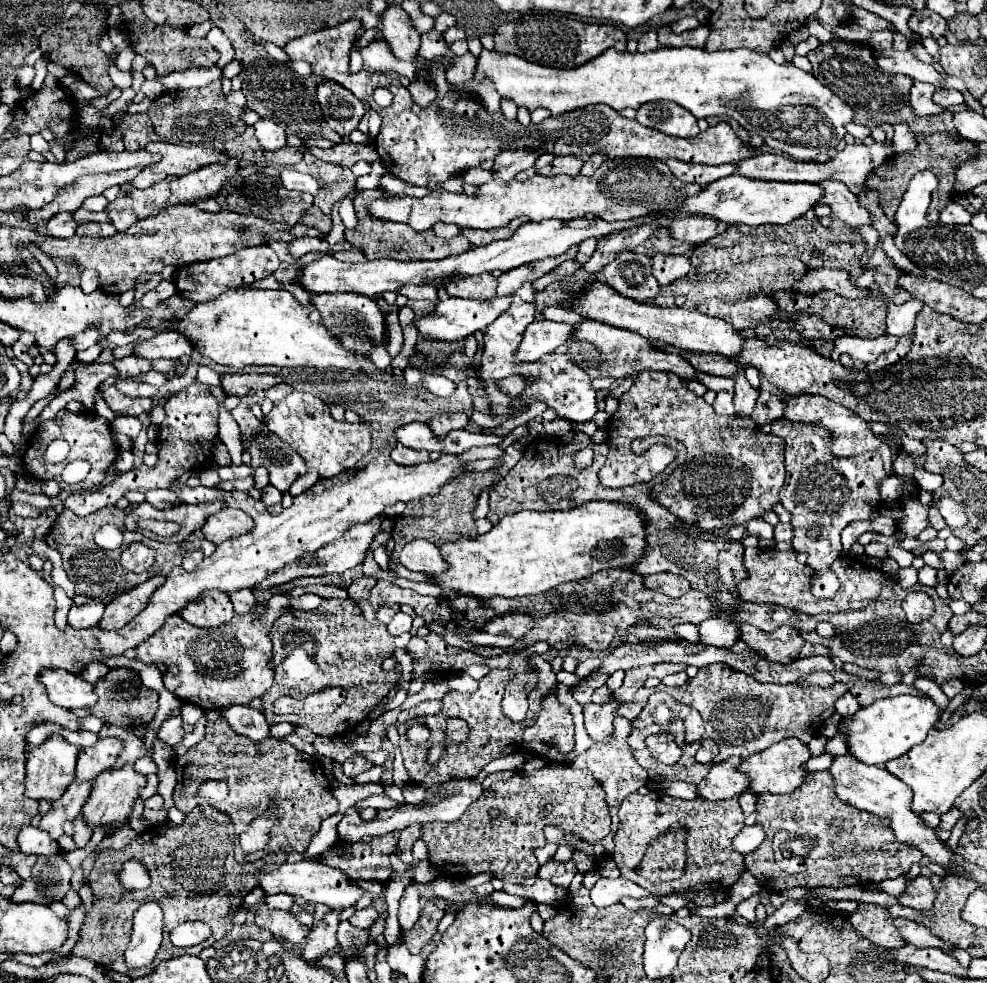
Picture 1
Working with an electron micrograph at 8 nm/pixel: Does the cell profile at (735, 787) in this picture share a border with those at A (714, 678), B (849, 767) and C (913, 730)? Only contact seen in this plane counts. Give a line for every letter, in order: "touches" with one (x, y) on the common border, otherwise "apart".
A: touches (716, 763)
B: apart
C: apart

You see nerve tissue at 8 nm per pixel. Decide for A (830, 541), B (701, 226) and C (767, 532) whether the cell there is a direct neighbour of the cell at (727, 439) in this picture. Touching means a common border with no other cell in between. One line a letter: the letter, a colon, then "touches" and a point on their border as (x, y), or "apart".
A: touches (784, 463)
B: apart
C: touches (753, 518)

